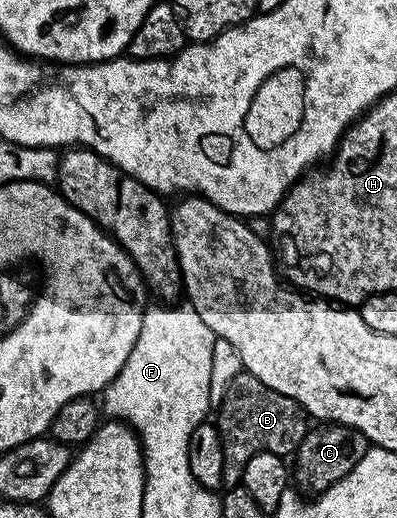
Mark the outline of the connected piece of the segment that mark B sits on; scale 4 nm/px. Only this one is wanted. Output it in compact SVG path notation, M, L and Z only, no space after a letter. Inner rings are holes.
M237 373L228 383L215 417L224 454L223 487L227 489L242 482L245 465L254 455L267 451L284 457L292 456L309 430L308 416L299 403L258 381L252 374Z

